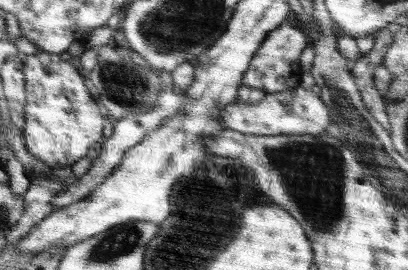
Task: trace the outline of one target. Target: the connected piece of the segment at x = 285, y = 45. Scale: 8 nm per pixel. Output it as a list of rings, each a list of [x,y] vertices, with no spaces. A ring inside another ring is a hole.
[[[284,22],[276,29],[268,33],[262,41],[262,45],[252,57],[241,84],[263,90],[265,93],[282,91],[286,88],[294,88],[300,84],[303,71],[300,68],[301,50],[308,47],[307,36],[300,28],[292,26],[289,22]]]

